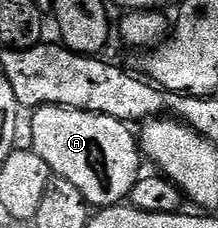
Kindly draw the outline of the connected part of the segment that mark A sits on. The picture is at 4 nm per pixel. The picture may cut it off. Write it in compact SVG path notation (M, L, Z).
M42 105L33 110L31 117L34 118L30 121L29 144L34 153L48 163L53 176L68 179L68 183L74 184L92 207L121 205L129 198L132 187L143 172L144 158L140 152L139 138L127 122L99 113L85 113L82 109L65 109L63 105Z

